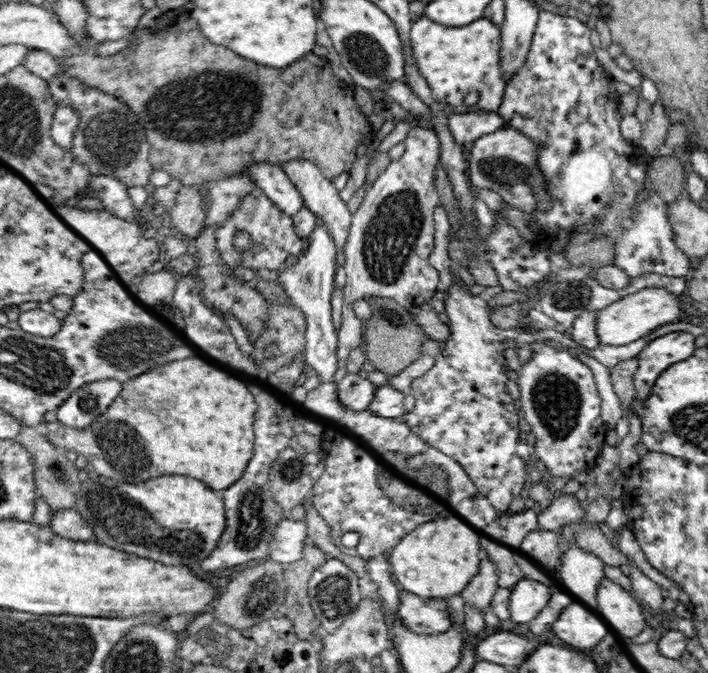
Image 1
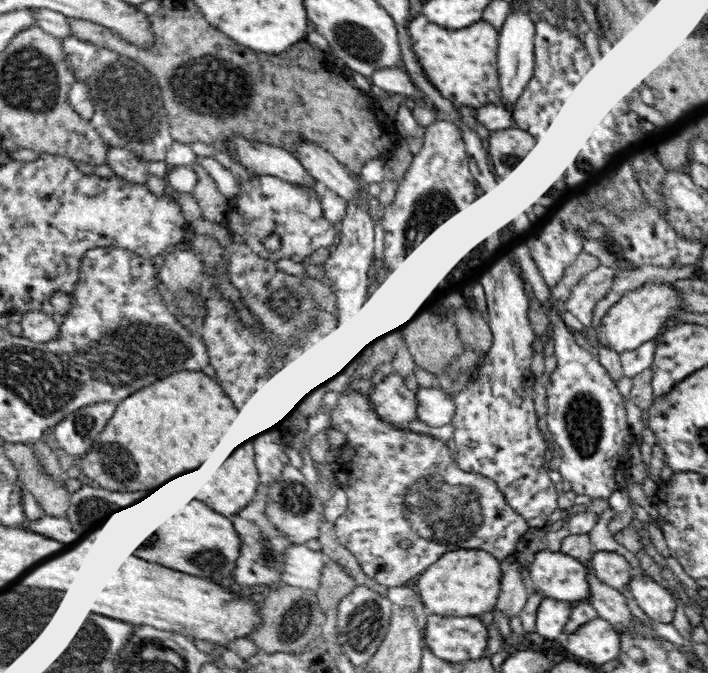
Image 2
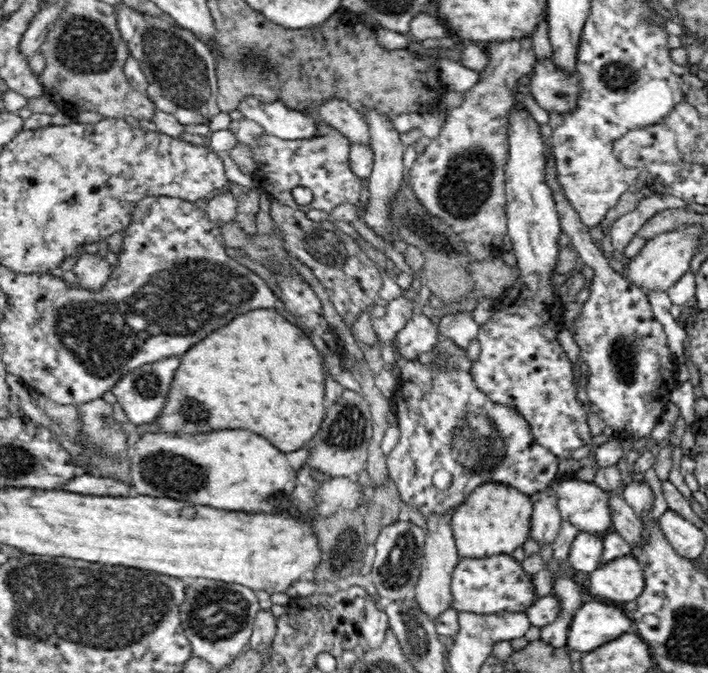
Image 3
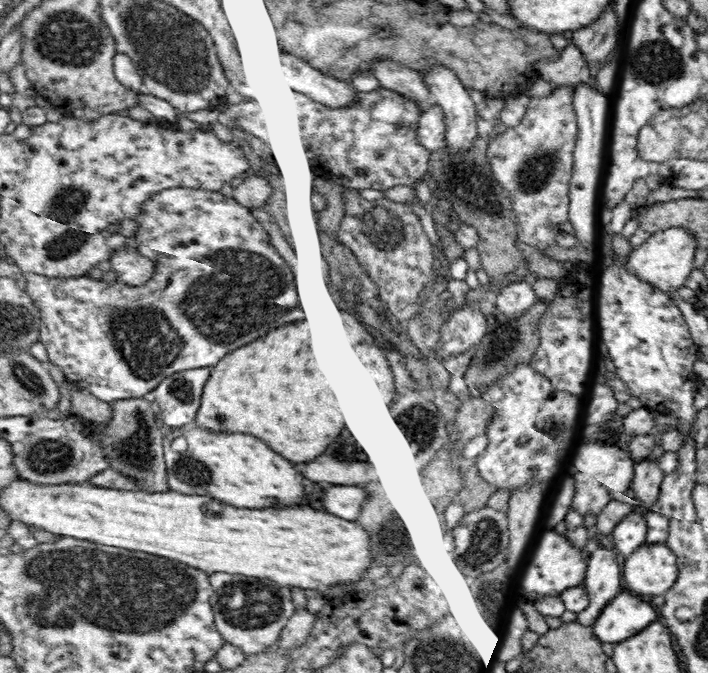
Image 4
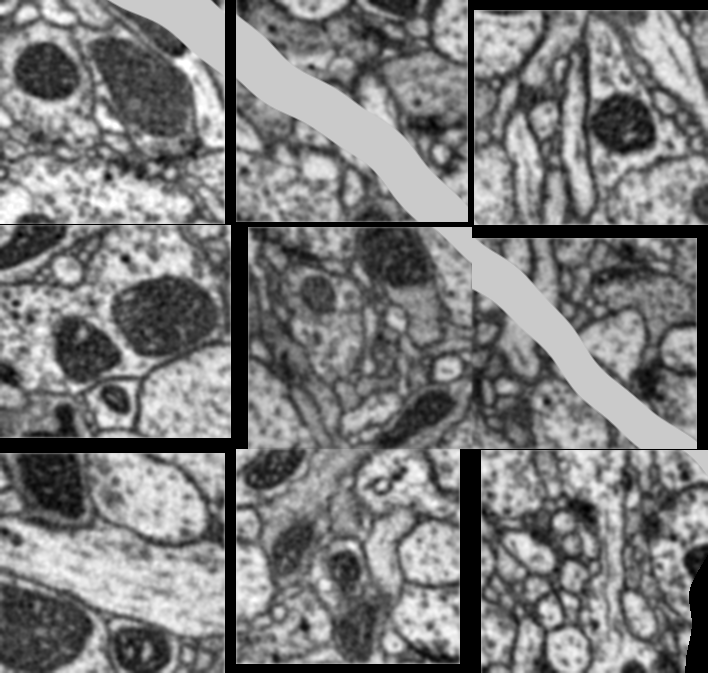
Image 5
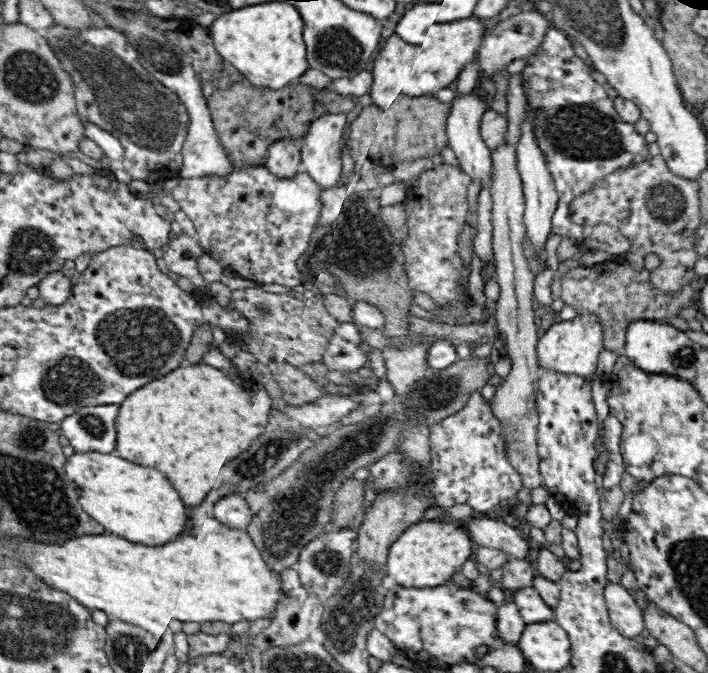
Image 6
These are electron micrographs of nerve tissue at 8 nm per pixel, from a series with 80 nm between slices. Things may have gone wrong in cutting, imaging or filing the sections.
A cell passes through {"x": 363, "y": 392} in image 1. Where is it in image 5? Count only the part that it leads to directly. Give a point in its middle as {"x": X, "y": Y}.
{"x": 380, "y": 408}

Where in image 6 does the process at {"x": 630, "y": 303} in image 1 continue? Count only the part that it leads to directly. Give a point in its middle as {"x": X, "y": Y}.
{"x": 578, "y": 347}

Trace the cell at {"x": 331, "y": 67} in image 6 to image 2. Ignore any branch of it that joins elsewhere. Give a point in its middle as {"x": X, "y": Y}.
{"x": 362, "y": 33}

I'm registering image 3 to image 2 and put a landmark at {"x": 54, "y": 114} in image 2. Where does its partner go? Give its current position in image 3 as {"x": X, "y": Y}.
{"x": 114, "y": 79}

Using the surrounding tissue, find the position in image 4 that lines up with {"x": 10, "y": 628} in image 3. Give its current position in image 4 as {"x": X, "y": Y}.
{"x": 35, "y": 612}

